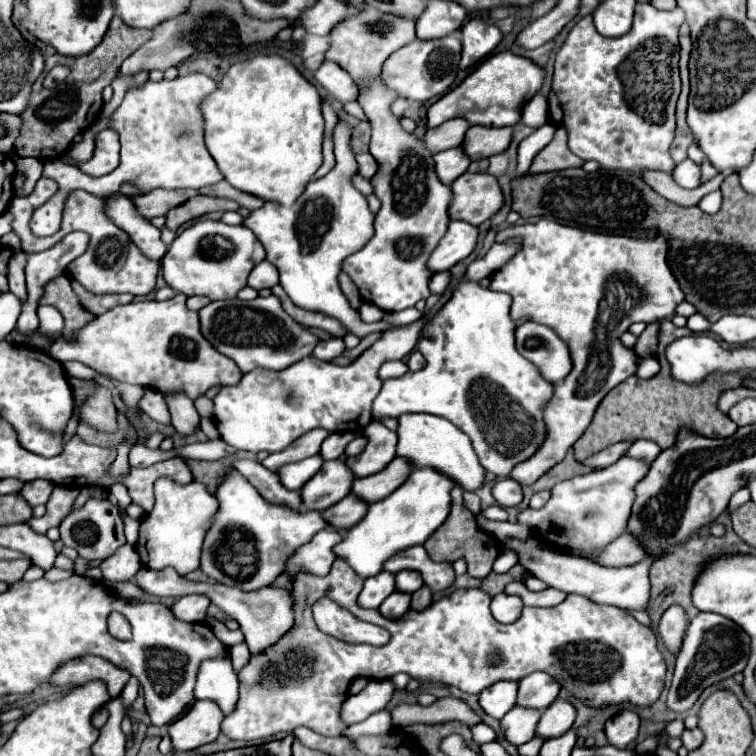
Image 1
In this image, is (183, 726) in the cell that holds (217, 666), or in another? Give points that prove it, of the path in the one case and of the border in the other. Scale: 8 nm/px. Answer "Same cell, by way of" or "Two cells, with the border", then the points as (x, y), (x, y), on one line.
Two cells, with the border (195, 700), (215, 701), (225, 716)

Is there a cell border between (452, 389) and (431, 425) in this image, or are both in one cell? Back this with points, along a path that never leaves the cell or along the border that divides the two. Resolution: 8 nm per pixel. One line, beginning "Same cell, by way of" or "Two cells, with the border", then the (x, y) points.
Two cells, with the border (397, 418), (404, 413), (427, 413), (447, 419), (470, 438), (472, 447), (482, 467), (488, 474)

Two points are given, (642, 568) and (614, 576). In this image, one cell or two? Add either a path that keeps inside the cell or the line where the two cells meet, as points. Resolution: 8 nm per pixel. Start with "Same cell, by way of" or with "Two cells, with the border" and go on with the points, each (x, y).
Same cell, by way of (629, 575)

